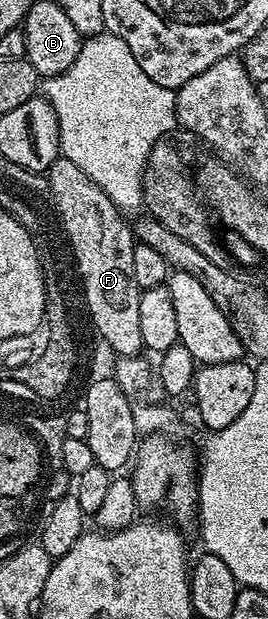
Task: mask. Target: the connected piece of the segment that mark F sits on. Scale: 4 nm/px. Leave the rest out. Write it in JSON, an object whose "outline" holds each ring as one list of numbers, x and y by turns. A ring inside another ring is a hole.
{"outline":[[62,156,56,158,51,169,46,171,45,177,51,185,61,230,70,240,77,273,86,277,87,294,90,294,91,308,94,311,95,321,99,323,99,329,110,338,116,355,138,355,144,349,144,345,141,340,141,319,137,312,141,291,137,280,133,280,133,248,137,245,137,239,132,227,129,222,127,226,126,220,123,219,126,217,113,204,113,200,109,200,109,196,105,196,105,192,101,192,101,188,97,188,97,184,93,184,93,180,89,180,89,176,85,176,85,172,81,172,81,168,73,164,73,160]]}

